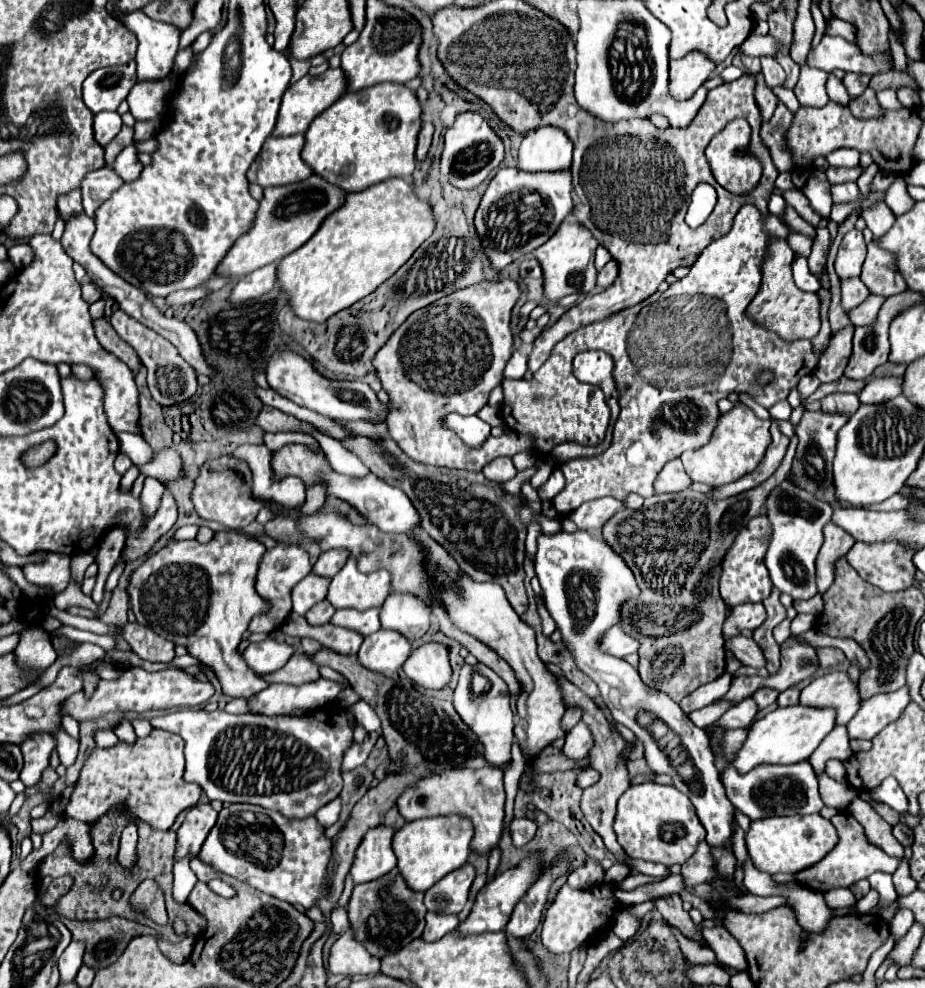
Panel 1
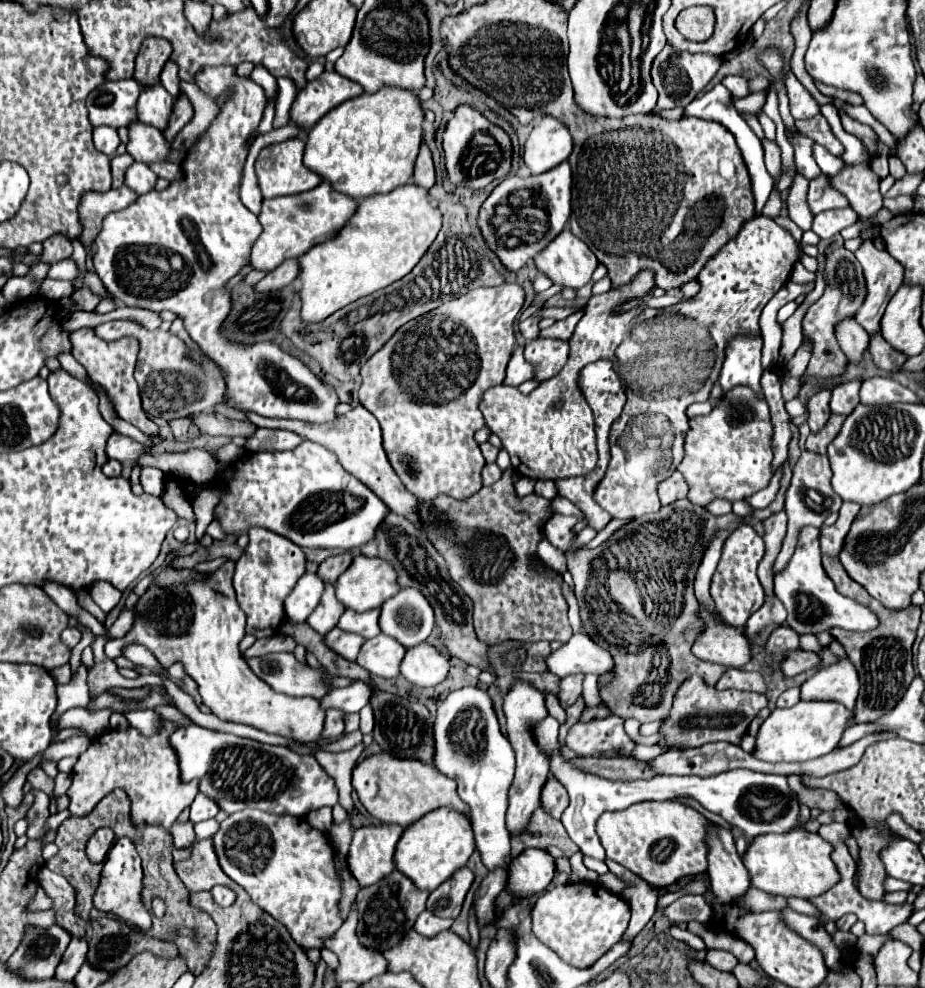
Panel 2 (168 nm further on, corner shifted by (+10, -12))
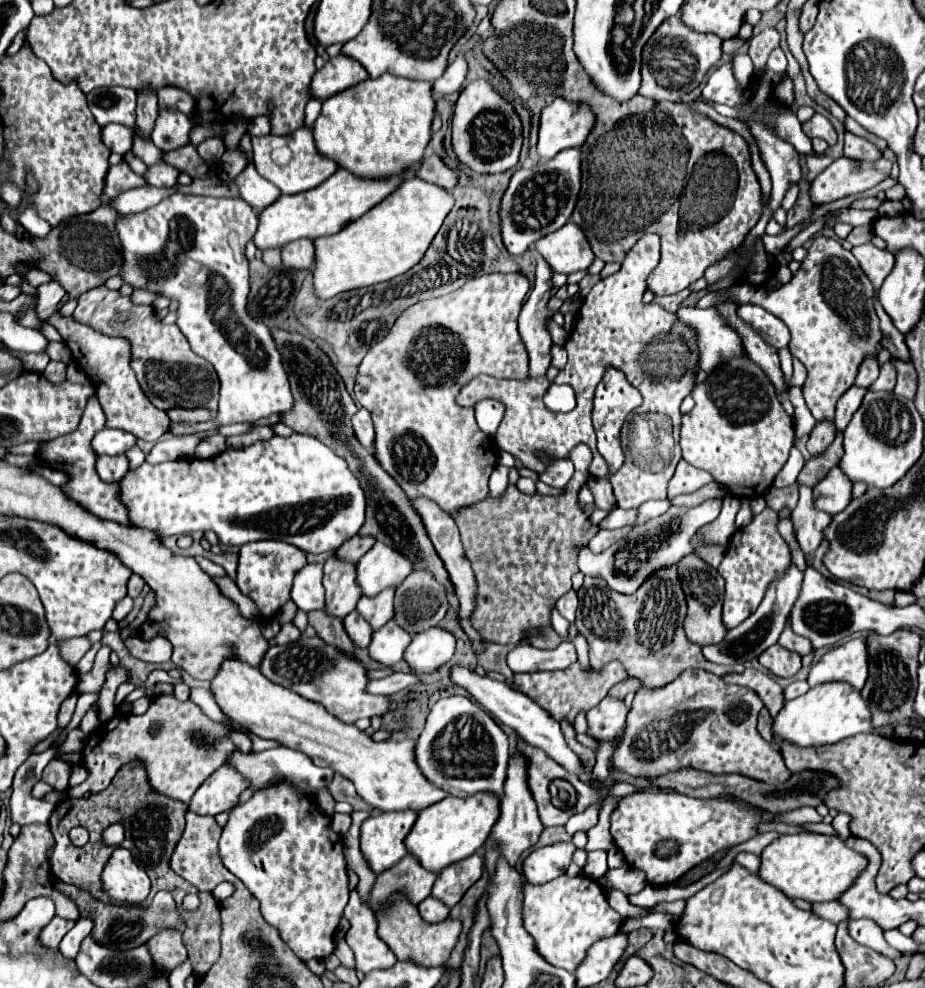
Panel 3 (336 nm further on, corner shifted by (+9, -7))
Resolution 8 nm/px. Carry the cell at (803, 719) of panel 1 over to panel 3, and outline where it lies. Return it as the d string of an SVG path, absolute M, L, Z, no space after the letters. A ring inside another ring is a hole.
M831 681L811 687L805 695L787 701L779 715L773 719L773 733L779 739L799 747L815 747L829 745L858 733L875 733L875 727L871 723L871 711L861 693L845 681Z

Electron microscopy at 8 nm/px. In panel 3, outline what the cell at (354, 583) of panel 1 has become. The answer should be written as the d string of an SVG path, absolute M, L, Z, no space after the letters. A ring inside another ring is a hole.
M377 541L357 563L357 581L363 589L363 595L373 597L389 585L399 587L399 583L403 583L411 571L411 559Z

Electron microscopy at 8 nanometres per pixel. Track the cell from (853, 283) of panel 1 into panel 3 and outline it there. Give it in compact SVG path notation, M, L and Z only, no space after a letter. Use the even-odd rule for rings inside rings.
M867 357L867 361L861 365L861 369L857 373L855 385L863 387L863 389L869 389L873 385L873 381L877 379L877 375L879 375L879 363L873 357Z

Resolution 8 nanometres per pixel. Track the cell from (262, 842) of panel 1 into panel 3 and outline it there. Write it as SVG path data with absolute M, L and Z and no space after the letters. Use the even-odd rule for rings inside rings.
M281 781L273 787L257 791L247 803L237 805L229 813L219 841L219 857L227 871L231 871L253 893L261 905L263 919L273 925L289 949L301 959L325 959L333 953L333 935L349 901L347 865L343 857L343 837L333 831L331 819L319 811L311 797Z

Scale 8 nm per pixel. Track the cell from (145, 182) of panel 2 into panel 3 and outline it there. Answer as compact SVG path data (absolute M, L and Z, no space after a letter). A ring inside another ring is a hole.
M159 163L159 165L153 165L147 169L147 175L145 175L145 181L153 187L173 187L177 185L177 177L179 177L179 169L167 165L167 163Z

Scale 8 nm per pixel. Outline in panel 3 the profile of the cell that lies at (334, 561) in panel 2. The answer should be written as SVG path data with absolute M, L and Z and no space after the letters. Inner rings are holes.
M351 537L351 541L345 541L341 547L339 547L339 557L347 557L347 561L359 561L371 547L375 545L375 539L373 537Z

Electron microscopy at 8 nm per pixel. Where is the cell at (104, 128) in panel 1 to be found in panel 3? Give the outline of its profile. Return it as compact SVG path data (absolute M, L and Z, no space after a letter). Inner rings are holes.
M111 123L107 127L103 127L103 143L119 155L125 155L127 151L131 151L133 147L133 131L125 125L119 123Z

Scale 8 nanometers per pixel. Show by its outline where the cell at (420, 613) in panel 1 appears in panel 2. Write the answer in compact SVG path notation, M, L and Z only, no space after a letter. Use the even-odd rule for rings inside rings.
M402 588L380 606L378 624L382 634L398 640L404 648L414 648L434 630L434 612L418 590Z

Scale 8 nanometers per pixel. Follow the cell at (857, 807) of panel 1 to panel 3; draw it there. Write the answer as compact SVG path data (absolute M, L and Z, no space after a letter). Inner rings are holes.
M685 669L675 681L663 685L659 689L641 687L635 693L633 707L627 715L625 729L619 735L617 749L611 757L611 769L623 771L633 777L653 779L667 775L669 771L677 771L683 767L707 771L707 773L739 773L753 777L765 783L783 783L791 775L783 765L781 753L767 743L757 731L757 715L763 707L759 695L747 687L727 685L721 677L711 675L703 669Z

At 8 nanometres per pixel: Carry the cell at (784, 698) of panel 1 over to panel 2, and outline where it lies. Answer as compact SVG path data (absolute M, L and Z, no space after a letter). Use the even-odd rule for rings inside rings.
M788 688L786 692L780 694L776 706L778 708L790 708L790 706L798 704L798 700L800 700L800 688Z

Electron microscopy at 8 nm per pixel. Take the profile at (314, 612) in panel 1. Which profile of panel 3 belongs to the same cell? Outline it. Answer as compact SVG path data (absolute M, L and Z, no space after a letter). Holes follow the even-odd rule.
M335 553L325 561L323 585L327 591L325 611L333 617L347 617L361 597L361 587L357 583L355 563L337 557Z

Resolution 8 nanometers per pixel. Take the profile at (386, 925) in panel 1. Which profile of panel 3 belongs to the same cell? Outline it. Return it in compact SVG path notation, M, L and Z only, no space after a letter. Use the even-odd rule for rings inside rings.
M405 855L397 865L393 865L391 869L377 875L375 887L371 891L369 907L373 911L381 909L393 891L403 891L405 897L409 897L409 901L413 905L417 905L427 895L431 895L431 887L435 883L435 879L437 879L437 875L433 871L427 871L417 861L417 857Z

